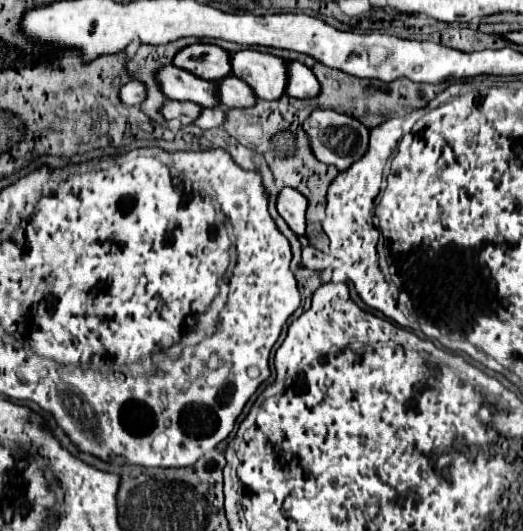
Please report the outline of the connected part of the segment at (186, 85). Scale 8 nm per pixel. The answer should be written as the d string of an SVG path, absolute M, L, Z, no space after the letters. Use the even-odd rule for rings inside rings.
M169 65L159 71L157 77L163 85L163 91L169 99L175 101L193 101L203 107L217 107L215 103L215 81L193 77L189 71L183 71L181 67Z

